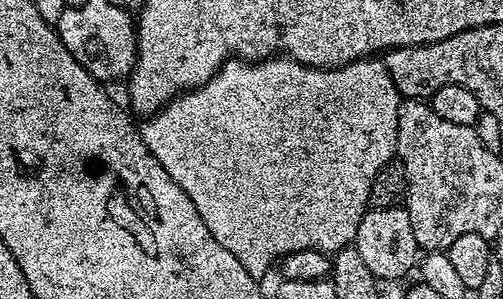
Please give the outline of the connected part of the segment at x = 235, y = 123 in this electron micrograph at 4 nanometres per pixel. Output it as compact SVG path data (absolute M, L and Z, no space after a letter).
M274 56L264 60L230 60L224 62L215 77L207 80L198 90L190 90L168 102L156 114L146 117L140 123L141 139L147 148L167 168L167 176L191 196L191 204L195 204L195 212L203 216L203 224L207 224L207 232L247 268L253 278L264 279L269 269L274 269L275 263L286 254L300 250L324 250L336 252L345 246L354 245L359 232L359 220L363 220L365 211L370 209L369 193L375 176L387 163L394 161L397 152L397 121L402 97L398 94L393 81L377 60L362 60L349 62L348 65L331 70L317 70L313 66L304 66L302 62L294 62L292 58Z

